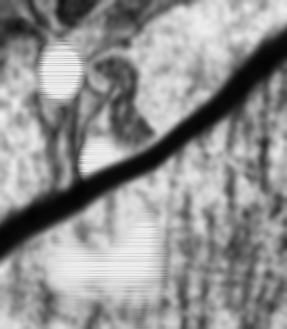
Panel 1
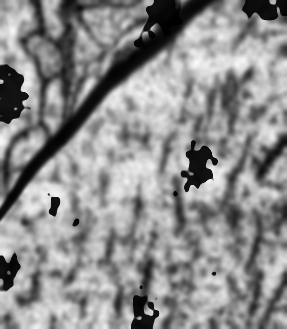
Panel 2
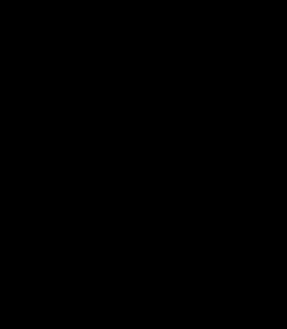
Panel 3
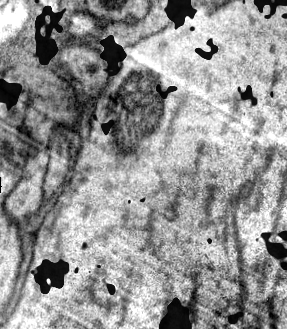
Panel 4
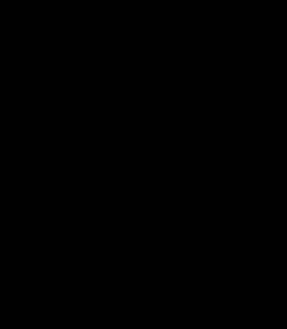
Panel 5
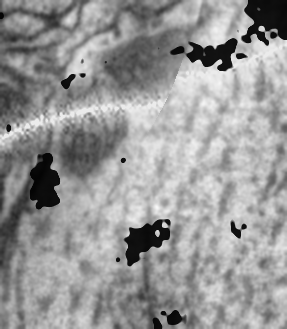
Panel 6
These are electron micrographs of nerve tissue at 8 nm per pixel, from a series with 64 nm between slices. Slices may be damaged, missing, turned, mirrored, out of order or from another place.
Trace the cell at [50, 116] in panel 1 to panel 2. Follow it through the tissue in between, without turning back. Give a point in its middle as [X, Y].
[51, 63]

